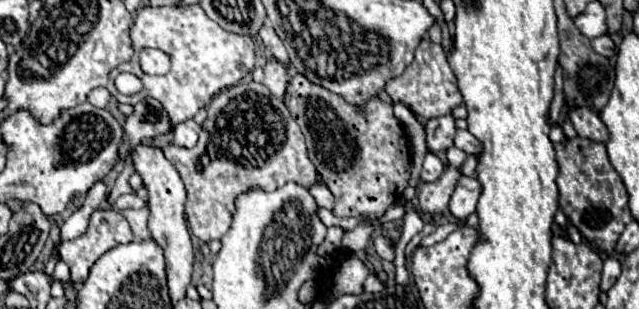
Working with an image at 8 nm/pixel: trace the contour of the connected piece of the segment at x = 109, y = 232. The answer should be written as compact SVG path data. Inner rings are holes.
M94 211L92 217L90 217L90 227L88 231L78 237L78 239L72 239L72 241L64 241L60 243L58 251L60 251L60 259L70 267L70 283L78 285L82 283L88 273L90 273L90 267L106 253L110 251L112 247L120 245L120 243L130 243L132 241L132 231L130 231L130 225L128 221L122 217L120 211Z

